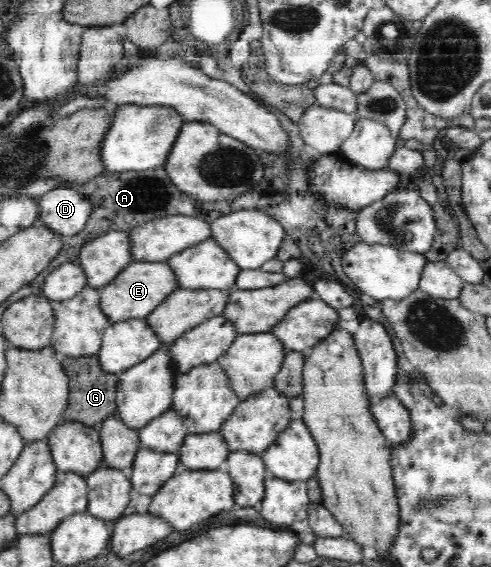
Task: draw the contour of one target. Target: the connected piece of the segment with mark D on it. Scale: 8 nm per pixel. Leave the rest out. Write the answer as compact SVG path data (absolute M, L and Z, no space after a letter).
M64 184L39 200L39 220L69 238L77 235L90 219L94 204L77 186Z

